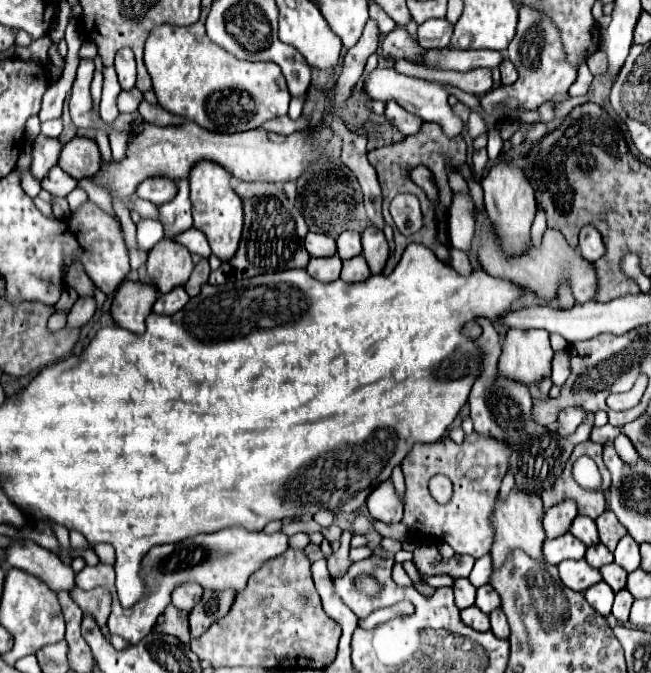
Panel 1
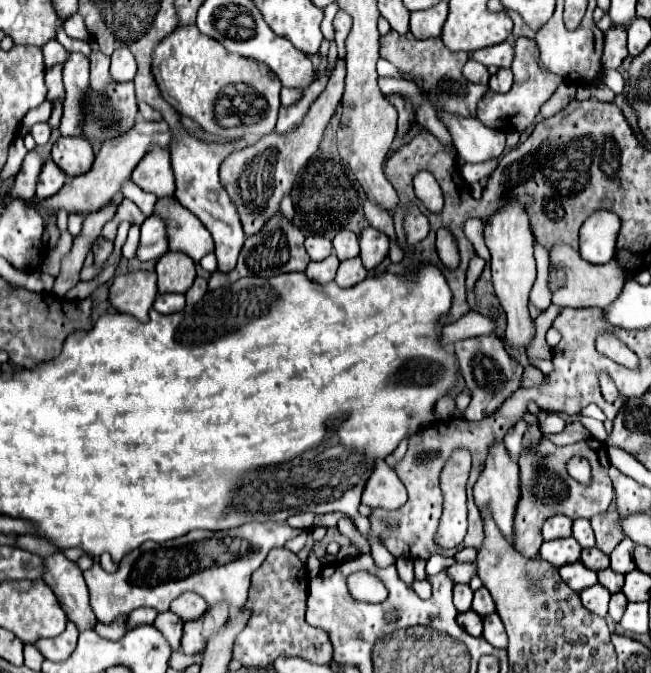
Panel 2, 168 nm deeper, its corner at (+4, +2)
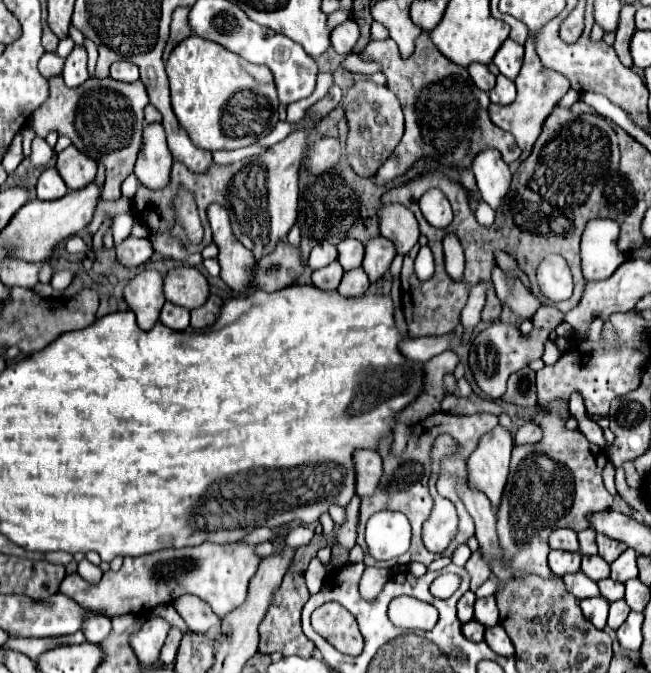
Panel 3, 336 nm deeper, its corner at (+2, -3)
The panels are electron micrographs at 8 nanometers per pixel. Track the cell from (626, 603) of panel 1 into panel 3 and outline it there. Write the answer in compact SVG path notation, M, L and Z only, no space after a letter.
M617 600L617 602L611 602L611 610L609 610L609 620L607 620L607 626L617 630L625 620L627 620L627 614L631 612L631 608L627 606L625 600Z

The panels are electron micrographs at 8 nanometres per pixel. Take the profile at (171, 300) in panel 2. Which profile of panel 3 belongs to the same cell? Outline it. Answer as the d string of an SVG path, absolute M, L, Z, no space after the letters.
M165 302L159 320L171 330L185 330L189 326L189 310L183 306Z

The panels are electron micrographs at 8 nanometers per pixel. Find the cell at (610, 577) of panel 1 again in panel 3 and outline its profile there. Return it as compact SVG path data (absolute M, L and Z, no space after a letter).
M603 578L597 584L599 584L599 590L601 590L601 596L607 598L609 602L615 602L615 600L623 598L623 594L625 594L625 586L621 582L611 580L611 578Z

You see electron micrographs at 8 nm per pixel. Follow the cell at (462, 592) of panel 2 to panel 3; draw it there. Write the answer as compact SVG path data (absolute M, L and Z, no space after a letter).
M467 590L457 602L457 616L461 622L473 620L473 604L475 604L475 594L471 590Z

